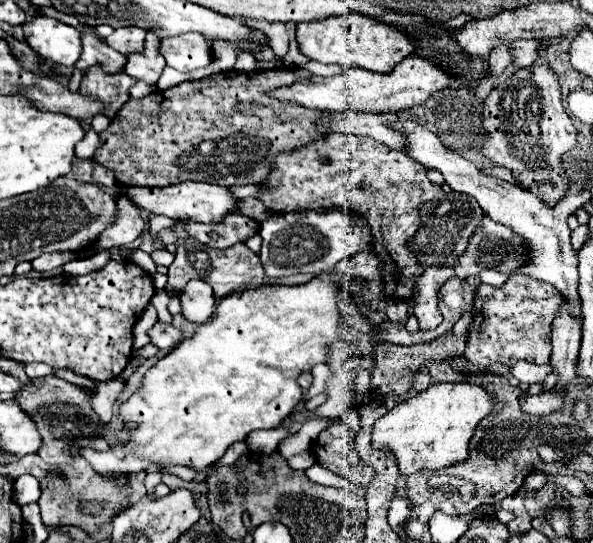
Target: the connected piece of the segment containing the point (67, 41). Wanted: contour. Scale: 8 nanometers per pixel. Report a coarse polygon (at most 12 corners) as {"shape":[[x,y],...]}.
{"shape":[[50,17],[22,23],[26,43],[54,65],[80,57],[80,31]]}

